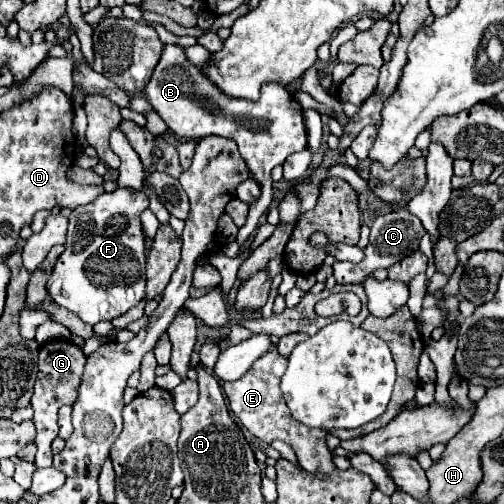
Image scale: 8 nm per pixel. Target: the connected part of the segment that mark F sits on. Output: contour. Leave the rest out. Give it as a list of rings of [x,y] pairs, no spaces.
[[[116,188],[72,210],[66,250],[50,274],[50,292],[62,294],[62,306],[84,322],[96,324],[122,316],[146,296],[146,248],[140,224],[144,208],[148,208],[148,196],[144,192],[134,194]]]

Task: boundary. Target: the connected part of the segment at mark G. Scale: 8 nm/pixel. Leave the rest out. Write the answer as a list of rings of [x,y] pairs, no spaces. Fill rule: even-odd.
[[[54,340],[48,342],[40,348],[40,362],[38,362],[38,380],[34,386],[34,396],[32,396],[32,408],[34,408],[34,424],[36,424],[36,466],[38,468],[48,468],[52,466],[52,440],[58,436],[58,408],[62,404],[72,404],[78,394],[78,384],[80,376],[84,372],[86,356],[80,352],[72,342],[64,340]]]

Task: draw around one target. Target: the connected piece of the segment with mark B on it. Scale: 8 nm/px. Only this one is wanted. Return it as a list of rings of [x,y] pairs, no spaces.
[[[178,44],[164,46],[162,58],[156,64],[150,82],[144,86],[142,96],[162,116],[172,134],[190,140],[200,140],[204,136],[216,134],[232,138],[238,144],[240,156],[244,158],[252,178],[260,184],[260,198],[250,204],[246,224],[236,236],[236,242],[244,244],[256,230],[260,218],[266,214],[272,202],[270,170],[278,164],[284,164],[290,154],[306,148],[306,126],[302,118],[302,106],[294,100],[290,92],[286,92],[284,86],[276,82],[264,84],[260,88],[258,100],[232,98],[224,94],[214,82],[210,84],[210,78],[202,72],[202,68],[190,64],[184,48]]]

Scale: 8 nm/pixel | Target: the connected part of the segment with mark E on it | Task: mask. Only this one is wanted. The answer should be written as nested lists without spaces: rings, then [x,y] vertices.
[[[270,348],[270,352],[262,354],[252,366],[250,370],[238,378],[236,382],[224,382],[224,392],[228,398],[228,406],[234,412],[234,416],[240,420],[240,424],[256,438],[260,438],[266,444],[272,444],[274,440],[282,440],[288,446],[292,446],[292,450],[298,456],[298,464],[308,470],[308,472],[332,472],[334,470],[334,462],[330,456],[330,450],[326,446],[326,430],[322,428],[306,428],[302,422],[294,420],[282,390],[280,390],[280,378],[286,370],[288,360],[278,352],[278,348]]]

